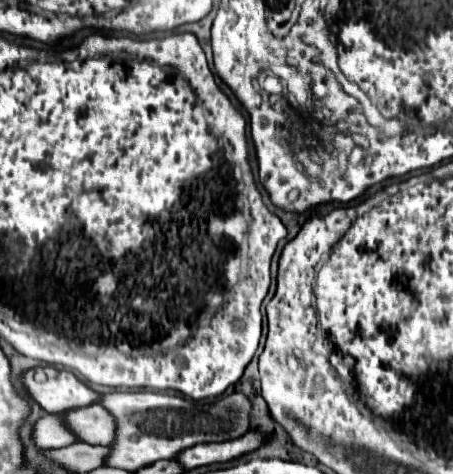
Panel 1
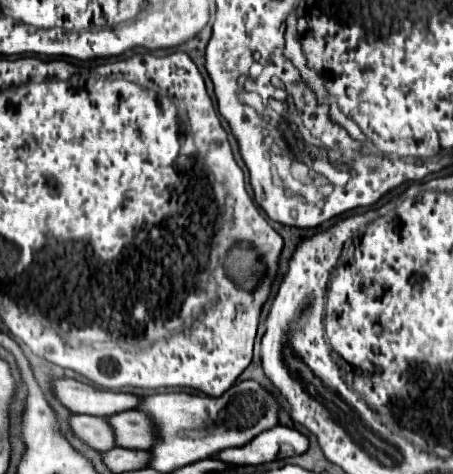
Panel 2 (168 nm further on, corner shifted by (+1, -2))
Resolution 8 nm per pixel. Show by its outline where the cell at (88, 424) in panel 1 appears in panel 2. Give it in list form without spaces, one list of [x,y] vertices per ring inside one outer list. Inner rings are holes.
[[[126,410],[108,416],[108,424],[116,434],[116,446],[132,450],[150,450],[156,442],[156,430],[144,412]]]

